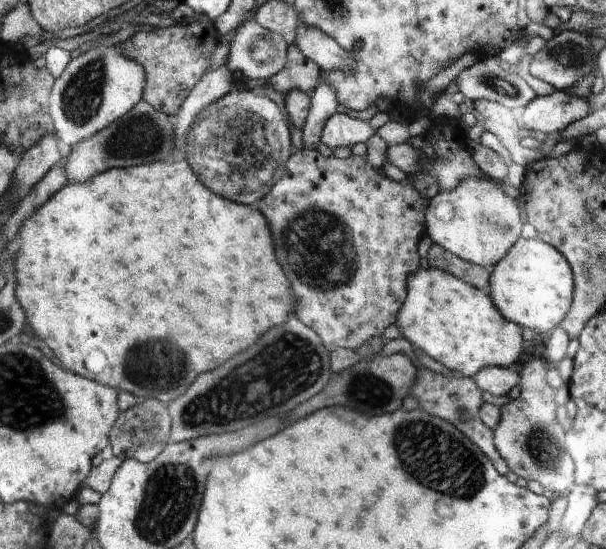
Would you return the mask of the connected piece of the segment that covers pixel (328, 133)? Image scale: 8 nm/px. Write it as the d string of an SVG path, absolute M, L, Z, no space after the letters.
M335 113L325 124L321 142L331 149L336 147L351 147L359 142L365 143L376 133L367 120L350 117L346 113Z

